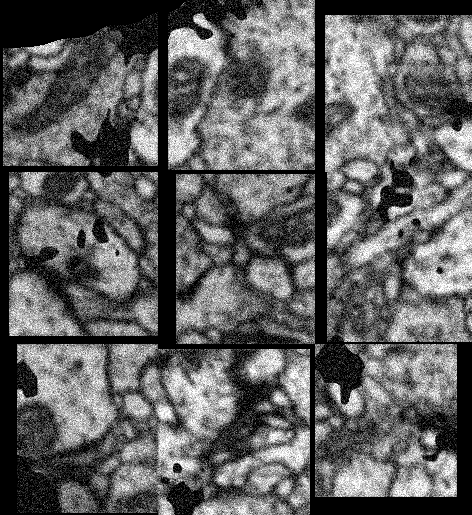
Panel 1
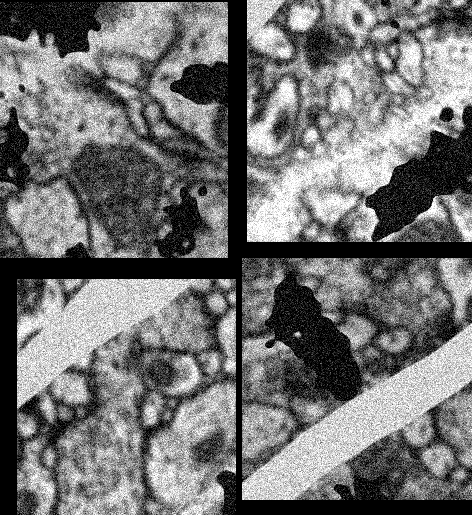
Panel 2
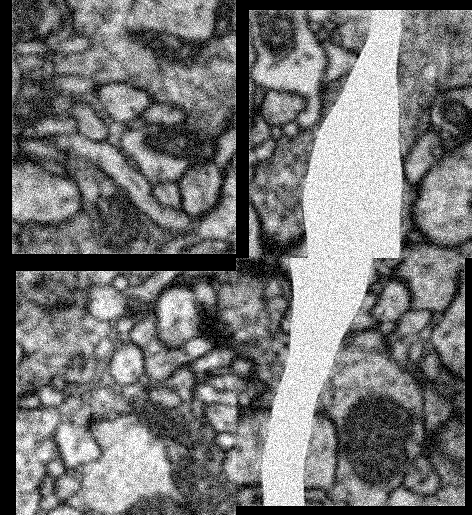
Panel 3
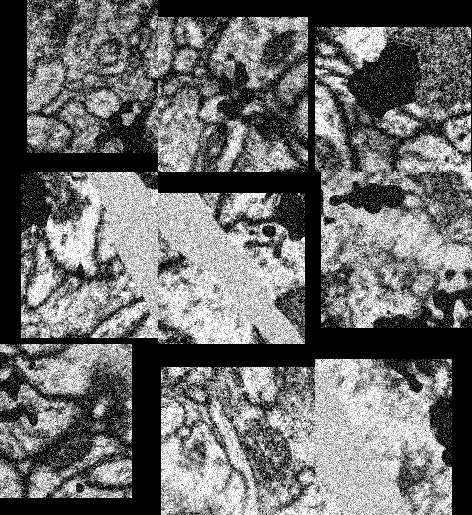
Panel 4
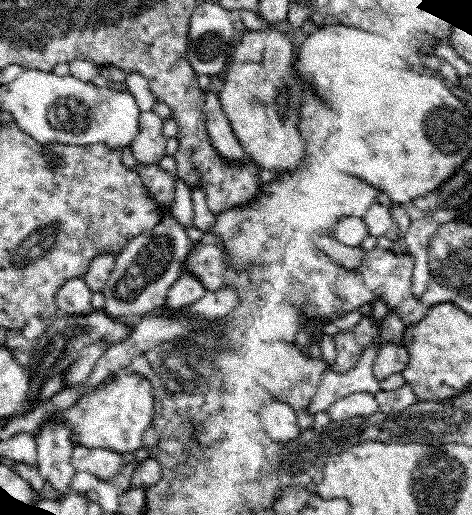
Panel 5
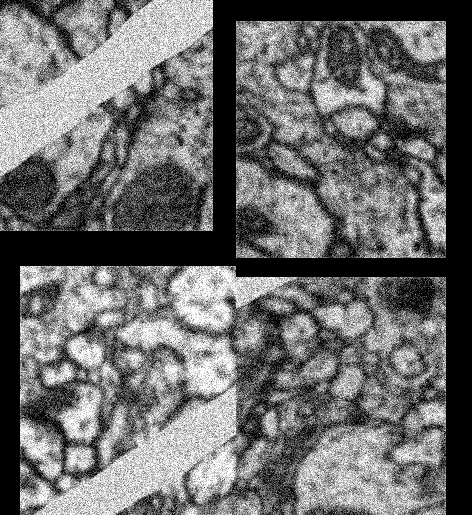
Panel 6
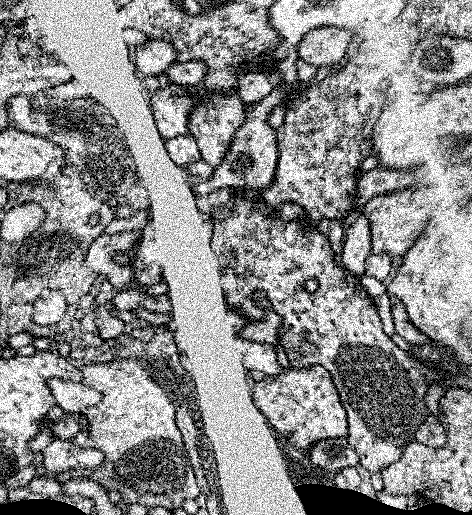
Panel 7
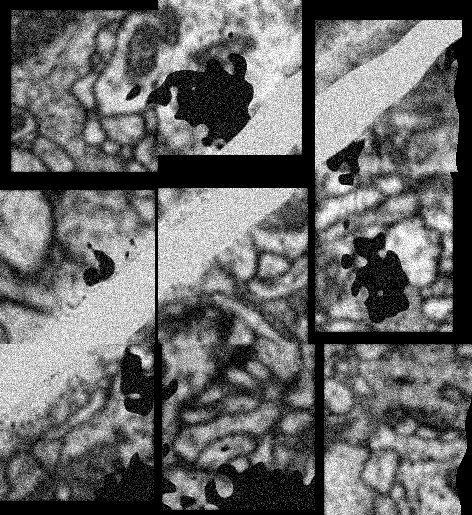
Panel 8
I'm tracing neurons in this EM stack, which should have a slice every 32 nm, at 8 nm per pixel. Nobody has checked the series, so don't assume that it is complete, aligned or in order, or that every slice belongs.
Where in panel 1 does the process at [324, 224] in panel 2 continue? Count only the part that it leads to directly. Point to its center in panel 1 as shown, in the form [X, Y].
[413, 491]

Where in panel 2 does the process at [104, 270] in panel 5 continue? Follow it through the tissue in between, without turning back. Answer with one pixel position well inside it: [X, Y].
[394, 343]

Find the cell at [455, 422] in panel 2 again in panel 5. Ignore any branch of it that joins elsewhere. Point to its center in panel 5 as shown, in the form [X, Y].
[207, 263]

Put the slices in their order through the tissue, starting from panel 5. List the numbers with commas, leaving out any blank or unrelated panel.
5, 1, 8, 3, 4, 6, 7, 2

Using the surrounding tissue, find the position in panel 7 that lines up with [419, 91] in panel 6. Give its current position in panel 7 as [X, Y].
[221, 23]

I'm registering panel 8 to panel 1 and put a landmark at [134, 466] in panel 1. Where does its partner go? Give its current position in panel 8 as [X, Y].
[84, 427]

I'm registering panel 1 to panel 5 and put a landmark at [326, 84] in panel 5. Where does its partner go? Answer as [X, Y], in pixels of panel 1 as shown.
[60, 302]

